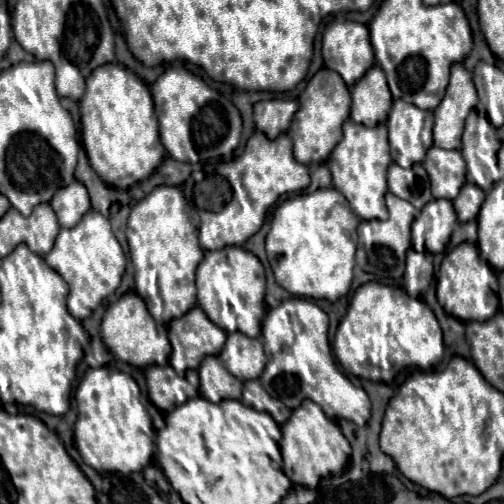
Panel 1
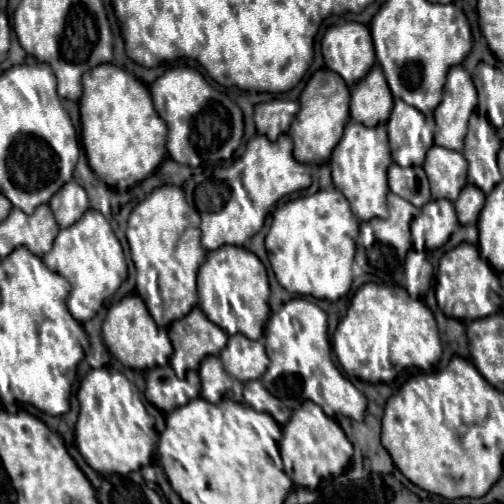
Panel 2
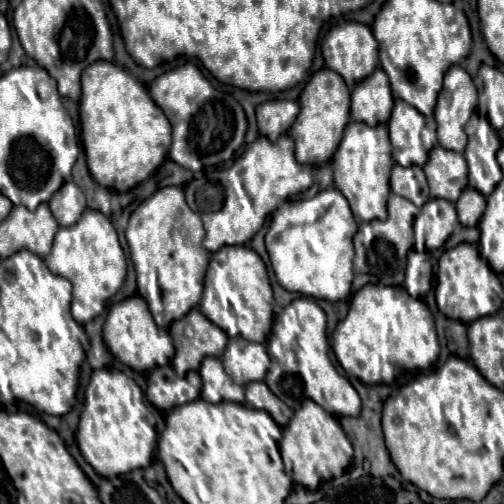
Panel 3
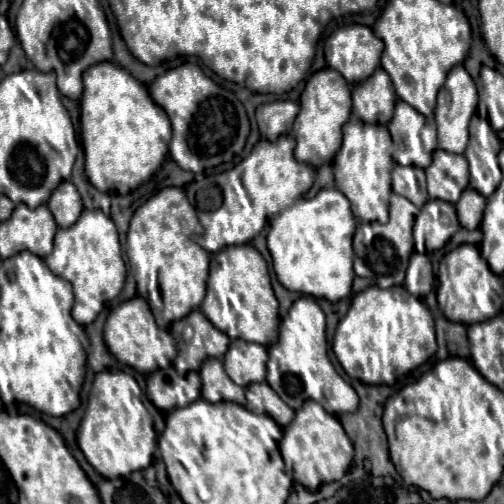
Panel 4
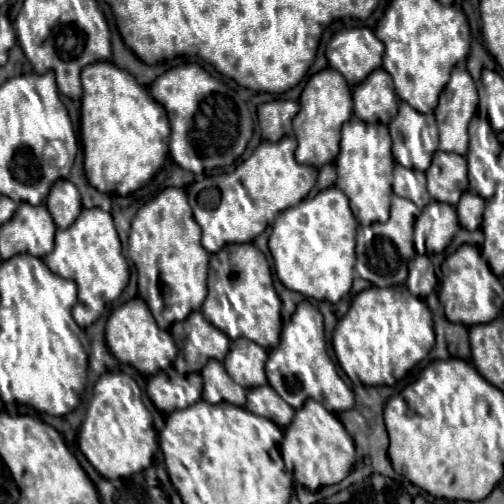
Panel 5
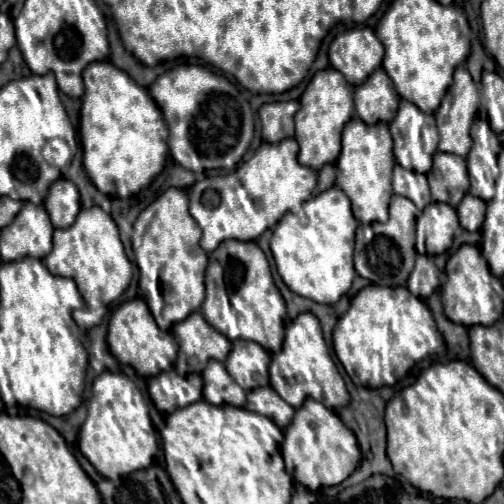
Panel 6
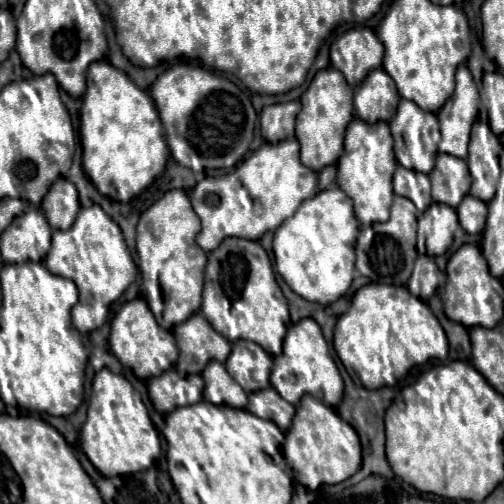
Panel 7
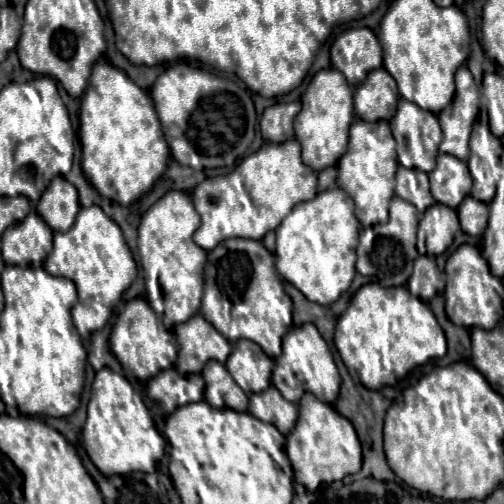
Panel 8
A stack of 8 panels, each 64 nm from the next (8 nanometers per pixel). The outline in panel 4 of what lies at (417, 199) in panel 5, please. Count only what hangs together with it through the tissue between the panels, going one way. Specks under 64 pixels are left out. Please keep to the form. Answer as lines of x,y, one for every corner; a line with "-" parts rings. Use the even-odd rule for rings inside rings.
400,164
394,166
392,172
392,190
408,200
412,200
418,208
422,208
428,202
426,194
426,178
424,170
420,168
404,168

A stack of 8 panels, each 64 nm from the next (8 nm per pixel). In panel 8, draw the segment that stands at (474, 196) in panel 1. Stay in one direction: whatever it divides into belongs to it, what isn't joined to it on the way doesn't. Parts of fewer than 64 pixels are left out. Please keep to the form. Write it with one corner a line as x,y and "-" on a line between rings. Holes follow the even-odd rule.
472,196
464,198
464,204
456,210
460,218
460,226
470,236
482,236
488,224
488,206

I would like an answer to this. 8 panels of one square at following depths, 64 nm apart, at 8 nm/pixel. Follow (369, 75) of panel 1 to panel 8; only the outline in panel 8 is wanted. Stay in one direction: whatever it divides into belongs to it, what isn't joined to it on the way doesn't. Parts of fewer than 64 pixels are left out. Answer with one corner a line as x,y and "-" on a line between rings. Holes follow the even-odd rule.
384,68
372,70
354,92
356,116
366,122
390,120
396,112
398,88

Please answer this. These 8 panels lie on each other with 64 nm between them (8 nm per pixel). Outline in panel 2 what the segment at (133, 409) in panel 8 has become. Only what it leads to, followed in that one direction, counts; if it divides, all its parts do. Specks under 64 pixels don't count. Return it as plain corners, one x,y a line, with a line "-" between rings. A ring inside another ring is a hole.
98,368
90,370
78,390
80,416
76,422
76,446
96,472
103,476
127,475
152,462
152,454
158,442
152,416
146,412
140,392
118,370

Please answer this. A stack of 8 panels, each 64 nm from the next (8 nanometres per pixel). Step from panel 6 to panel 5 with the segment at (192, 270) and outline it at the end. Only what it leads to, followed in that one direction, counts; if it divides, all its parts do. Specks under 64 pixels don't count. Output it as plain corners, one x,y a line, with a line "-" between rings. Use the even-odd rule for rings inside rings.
166,188
144,204
134,216
128,244
130,258
138,270
138,296
146,300
162,330
168,330
172,322
184,320
202,306
206,298
208,252
200,244
200,226
192,220
184,189

